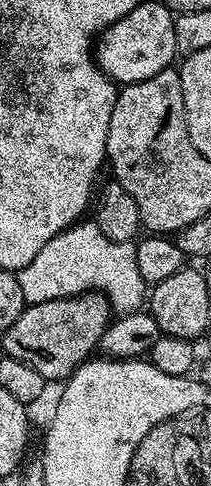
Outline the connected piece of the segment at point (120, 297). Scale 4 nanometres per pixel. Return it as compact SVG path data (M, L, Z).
M84 221L74 223L55 235L47 247L27 263L27 267L16 270L25 304L47 303L51 299L78 297L81 293L96 291L108 297L114 314L138 312L146 300L147 286L135 263L136 244L107 239L96 223Z

